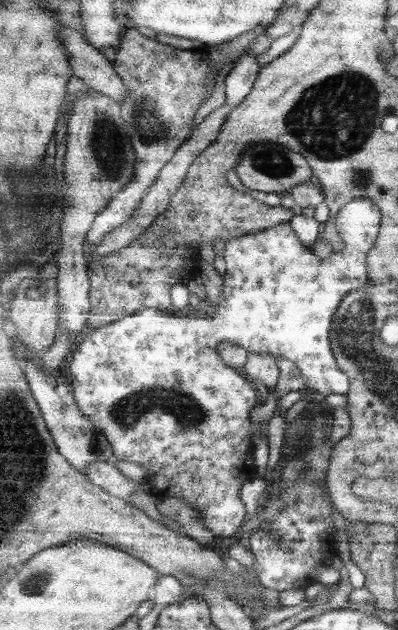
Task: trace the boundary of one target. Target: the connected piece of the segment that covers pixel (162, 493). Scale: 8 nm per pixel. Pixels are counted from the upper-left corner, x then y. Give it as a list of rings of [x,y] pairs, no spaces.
[[[354,199],[351,203],[343,205],[337,219],[335,219],[335,229],[343,241],[343,249],[340,252],[332,252],[329,257],[320,259],[313,255],[313,248],[305,247],[300,240],[300,236],[296,234],[290,222],[281,225],[250,233],[249,235],[240,235],[233,239],[228,239],[224,250],[224,259],[226,262],[226,277],[224,278],[224,292],[222,295],[222,303],[215,307],[214,316],[208,318],[197,314],[180,317],[175,312],[164,312],[155,308],[145,308],[136,314],[128,315],[119,321],[110,323],[109,325],[94,329],[89,334],[89,329],[83,330],[81,333],[81,341],[79,341],[73,351],[73,360],[69,365],[72,378],[72,391],[75,402],[79,409],[89,417],[89,421],[94,426],[96,433],[103,434],[111,444],[113,453],[118,461],[130,461],[131,463],[140,463],[147,471],[148,483],[152,484],[153,495],[157,500],[167,500],[169,498],[177,498],[181,502],[191,504],[193,508],[197,508],[201,519],[209,531],[216,536],[231,537],[232,535],[241,534],[240,527],[245,521],[245,503],[241,501],[241,489],[247,481],[257,479],[257,467],[255,467],[255,459],[253,458],[252,422],[250,413],[257,406],[259,401],[259,393],[256,387],[251,387],[251,383],[239,375],[235,369],[227,366],[225,361],[219,355],[219,346],[221,343],[231,343],[240,345],[251,353],[272,354],[279,358],[287,359],[295,363],[309,391],[315,391],[325,397],[328,395],[346,395],[349,393],[352,381],[337,366],[336,353],[332,348],[331,331],[333,320],[336,317],[336,311],[343,303],[344,299],[352,291],[368,284],[368,264],[367,257],[371,251],[374,241],[377,239],[377,232],[380,222],[380,211],[377,204],[370,199]]]

